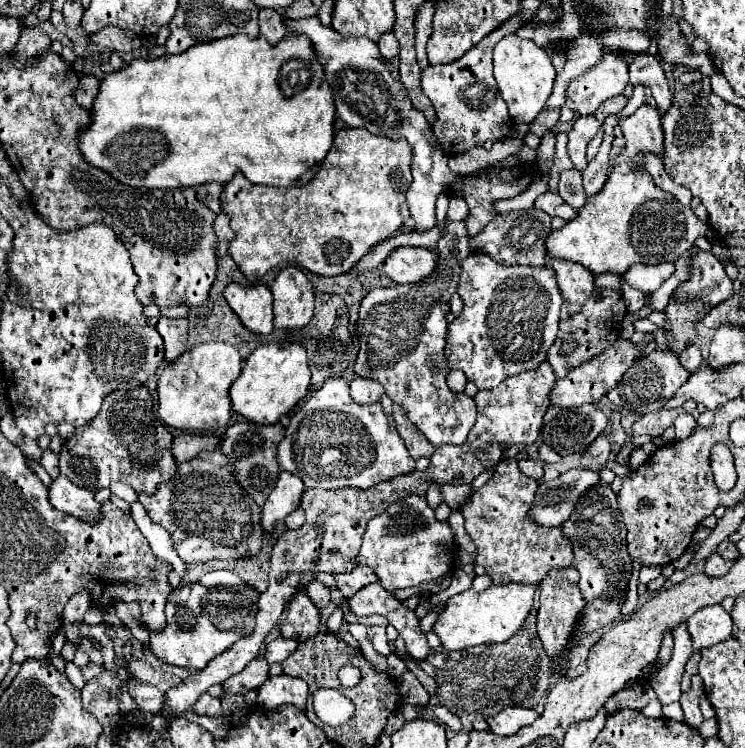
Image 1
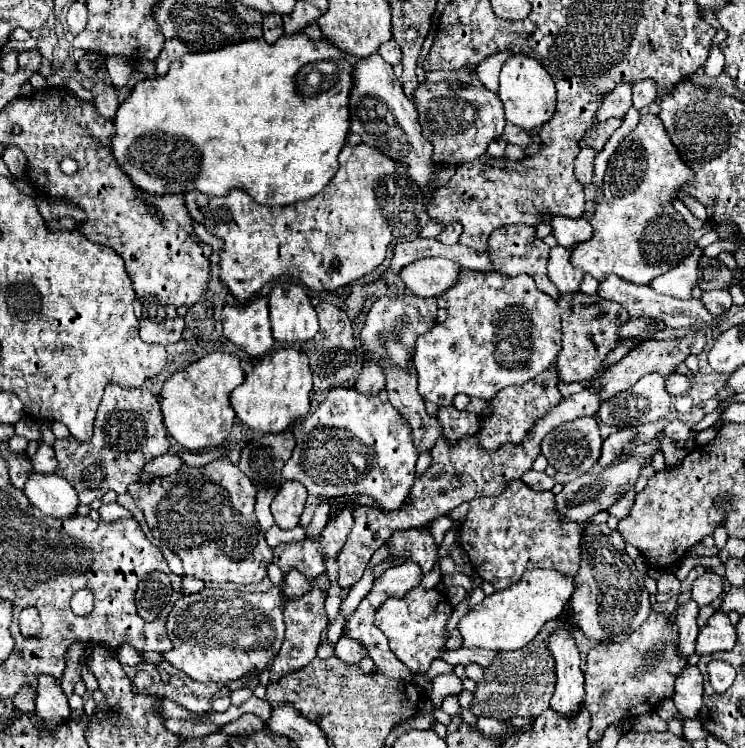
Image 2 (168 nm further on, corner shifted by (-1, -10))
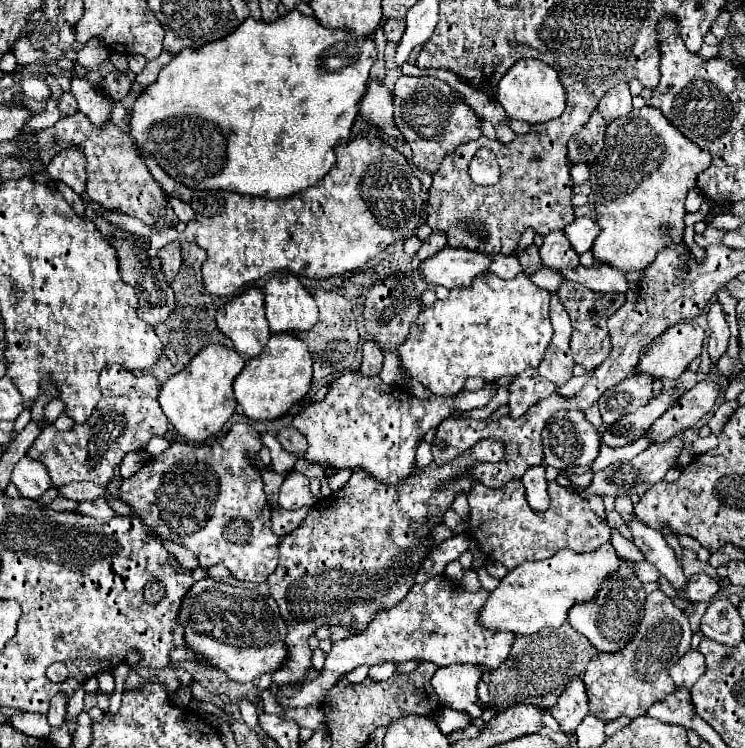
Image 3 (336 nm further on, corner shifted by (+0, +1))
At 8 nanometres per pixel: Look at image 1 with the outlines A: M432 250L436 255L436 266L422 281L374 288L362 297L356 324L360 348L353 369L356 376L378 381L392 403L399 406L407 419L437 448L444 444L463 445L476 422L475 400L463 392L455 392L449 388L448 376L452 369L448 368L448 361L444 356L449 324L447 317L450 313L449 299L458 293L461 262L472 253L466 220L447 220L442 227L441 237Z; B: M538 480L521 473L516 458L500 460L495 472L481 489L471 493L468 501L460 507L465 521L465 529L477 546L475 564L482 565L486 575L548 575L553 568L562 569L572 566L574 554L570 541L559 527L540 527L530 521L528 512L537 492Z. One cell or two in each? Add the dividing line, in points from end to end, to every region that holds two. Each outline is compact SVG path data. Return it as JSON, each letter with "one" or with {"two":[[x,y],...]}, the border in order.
{"A":"one","B":"one"}

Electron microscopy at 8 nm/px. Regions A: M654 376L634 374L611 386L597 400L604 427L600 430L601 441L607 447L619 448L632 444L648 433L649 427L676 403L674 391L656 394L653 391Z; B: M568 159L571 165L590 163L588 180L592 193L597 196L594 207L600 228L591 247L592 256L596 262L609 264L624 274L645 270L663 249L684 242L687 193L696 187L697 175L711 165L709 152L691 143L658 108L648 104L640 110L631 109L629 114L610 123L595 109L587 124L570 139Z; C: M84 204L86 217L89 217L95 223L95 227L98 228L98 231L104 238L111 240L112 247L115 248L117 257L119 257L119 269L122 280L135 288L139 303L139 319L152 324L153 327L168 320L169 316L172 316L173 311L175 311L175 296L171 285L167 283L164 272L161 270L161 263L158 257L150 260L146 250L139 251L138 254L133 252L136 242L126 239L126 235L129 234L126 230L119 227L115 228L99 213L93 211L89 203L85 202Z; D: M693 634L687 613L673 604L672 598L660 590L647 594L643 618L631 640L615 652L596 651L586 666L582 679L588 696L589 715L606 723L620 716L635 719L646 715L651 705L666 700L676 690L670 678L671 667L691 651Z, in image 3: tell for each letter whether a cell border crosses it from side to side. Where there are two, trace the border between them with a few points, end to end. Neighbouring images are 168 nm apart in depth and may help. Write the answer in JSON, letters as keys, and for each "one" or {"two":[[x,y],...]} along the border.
{"A":{"two":[[656,395],[646,404],[605,426]]},"B":{"two":[[608,123],[602,150],[591,163]]},"C":"one","D":"one"}

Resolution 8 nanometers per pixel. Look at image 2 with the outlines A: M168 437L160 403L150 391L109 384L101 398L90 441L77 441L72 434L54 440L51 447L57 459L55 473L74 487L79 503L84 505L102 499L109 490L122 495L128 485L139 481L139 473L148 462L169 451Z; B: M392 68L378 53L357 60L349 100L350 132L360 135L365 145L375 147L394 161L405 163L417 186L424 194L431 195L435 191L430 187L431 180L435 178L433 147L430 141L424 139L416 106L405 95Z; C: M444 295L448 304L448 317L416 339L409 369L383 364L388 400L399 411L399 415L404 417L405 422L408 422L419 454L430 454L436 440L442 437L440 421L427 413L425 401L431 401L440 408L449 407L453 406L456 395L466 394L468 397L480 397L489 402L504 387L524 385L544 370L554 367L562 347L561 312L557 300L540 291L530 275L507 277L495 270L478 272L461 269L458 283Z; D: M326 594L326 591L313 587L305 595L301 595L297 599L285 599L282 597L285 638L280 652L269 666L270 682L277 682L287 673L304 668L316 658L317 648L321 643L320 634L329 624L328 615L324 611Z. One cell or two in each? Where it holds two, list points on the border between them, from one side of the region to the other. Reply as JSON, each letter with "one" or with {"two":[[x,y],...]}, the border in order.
{"A":"one","B":"one","C":{"two":[[412,361],[417,377],[417,390],[424,401]]},"D":"one"}

